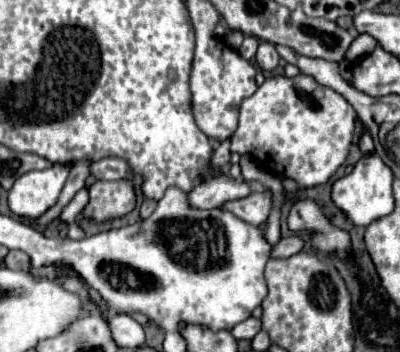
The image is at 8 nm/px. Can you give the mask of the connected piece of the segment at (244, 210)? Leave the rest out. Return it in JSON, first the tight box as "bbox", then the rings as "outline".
{"bbox":[224,188,274,226],"outline":[[[266,188],[252,192],[250,196],[246,196],[242,200],[224,204],[226,210],[234,212],[238,218],[242,218],[250,224],[256,224],[256,226],[264,226],[264,222],[268,220],[270,212],[272,212],[272,206],[274,206],[274,196]]]}

